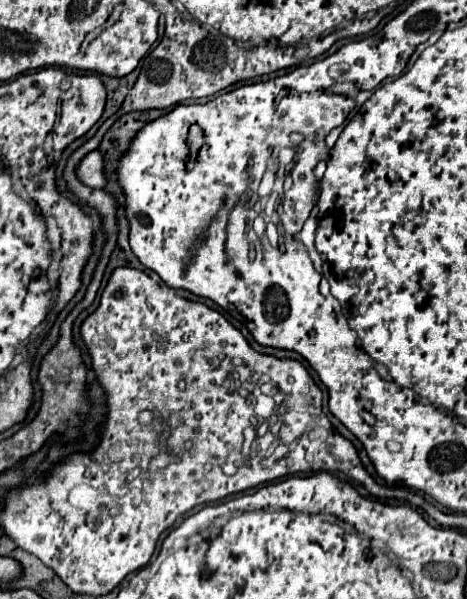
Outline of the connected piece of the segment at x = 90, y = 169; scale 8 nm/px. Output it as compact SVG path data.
M98 150L88 152L80 160L80 164L76 168L76 176L82 184L86 184L90 188L104 188L106 180L102 176L102 154Z

